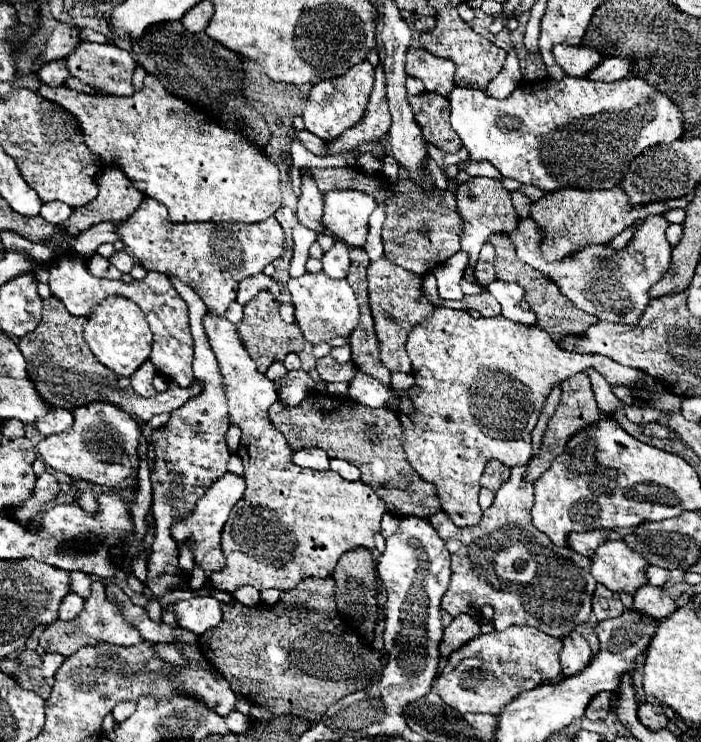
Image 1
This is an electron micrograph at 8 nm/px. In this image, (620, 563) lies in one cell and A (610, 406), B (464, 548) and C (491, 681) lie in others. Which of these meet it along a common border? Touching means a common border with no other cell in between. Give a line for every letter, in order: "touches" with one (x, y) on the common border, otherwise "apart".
A: apart
B: touches (591, 573)
C: apart

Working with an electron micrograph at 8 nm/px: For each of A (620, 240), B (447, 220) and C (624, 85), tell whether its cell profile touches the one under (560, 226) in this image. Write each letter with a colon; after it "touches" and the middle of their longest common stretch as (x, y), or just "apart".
A: touches (621, 231)
B: apart
C: touches (584, 188)

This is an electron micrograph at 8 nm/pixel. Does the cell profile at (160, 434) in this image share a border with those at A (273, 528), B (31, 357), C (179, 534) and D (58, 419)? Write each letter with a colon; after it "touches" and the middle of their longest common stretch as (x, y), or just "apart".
A: touches (218, 365)
B: touches (192, 396)
C: touches (190, 512)
D: apart

